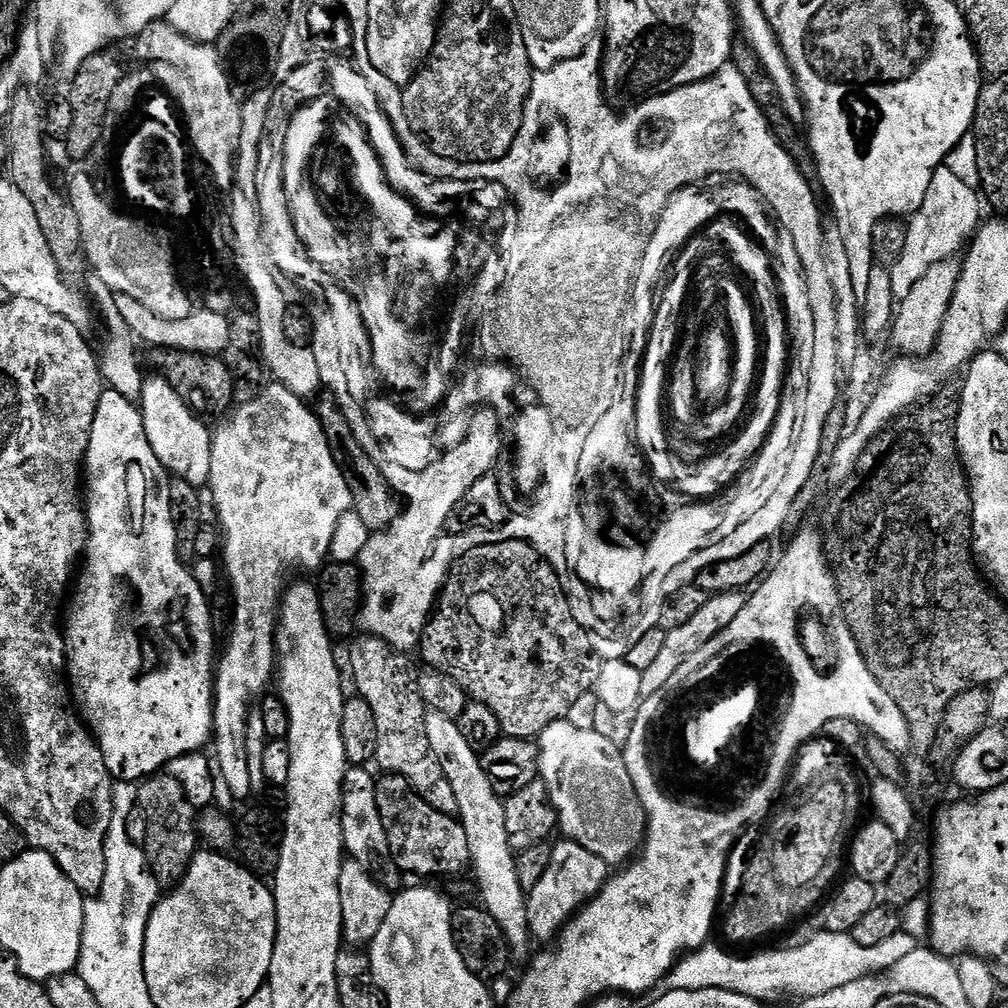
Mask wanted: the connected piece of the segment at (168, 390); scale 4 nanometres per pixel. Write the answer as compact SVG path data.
M164 374L152 376L149 380L147 377L141 383L139 403L142 405L148 440L160 463L179 479L191 480L197 486L203 485L208 479L212 449L210 428L200 421L203 419L177 394L175 386Z

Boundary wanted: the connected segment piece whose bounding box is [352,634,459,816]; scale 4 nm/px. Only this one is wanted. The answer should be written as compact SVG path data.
M363 634L356 640L356 649L352 652L352 676L356 679L355 691L374 710L378 726L378 746L375 763L380 763L380 772L401 776L410 782L414 791L427 804L434 806L447 816L459 813L458 797L454 786L440 765L440 759L432 753L430 742L426 738L424 718L426 705L420 698L418 676L412 673L412 664L403 651L391 647L382 638Z

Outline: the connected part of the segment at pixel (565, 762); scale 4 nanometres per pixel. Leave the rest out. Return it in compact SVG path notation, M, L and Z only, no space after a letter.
M567 718L555 720L553 724L547 724L539 732L538 751L540 754L538 776L548 788L548 797L552 799L559 827L565 828L568 831L565 833L571 839L580 841L603 860L627 861L645 843L646 817L640 799L636 796L634 777L627 773L623 751L602 734L590 730L578 730L578 726L571 724Z

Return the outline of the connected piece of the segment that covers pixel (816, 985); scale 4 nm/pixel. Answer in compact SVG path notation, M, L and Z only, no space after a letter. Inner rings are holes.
M820 931L804 948L788 949L779 946L772 952L772 956L731 956L728 952L723 952L720 948L705 946L695 949L691 954L685 955L682 962L677 963L674 969L674 981L677 988L731 988L733 992L743 996L774 996L789 988L792 992L797 992L797 997L807 998L810 996L821 996L826 994L830 988L846 986L846 982L858 979L859 976L867 976L873 971L872 956L873 949L863 948L857 944L847 932Z

